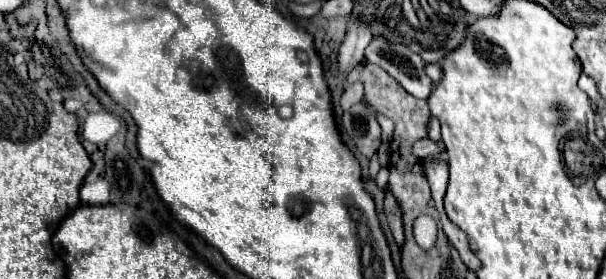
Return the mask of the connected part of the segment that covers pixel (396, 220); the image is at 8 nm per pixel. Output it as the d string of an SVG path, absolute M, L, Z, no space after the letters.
M386 193L386 199L384 199L384 215L386 215L386 221L388 221L388 227L390 227L390 233L396 241L398 247L402 247L404 243L404 227L402 227L402 211L396 203L396 199L392 197L392 193Z

